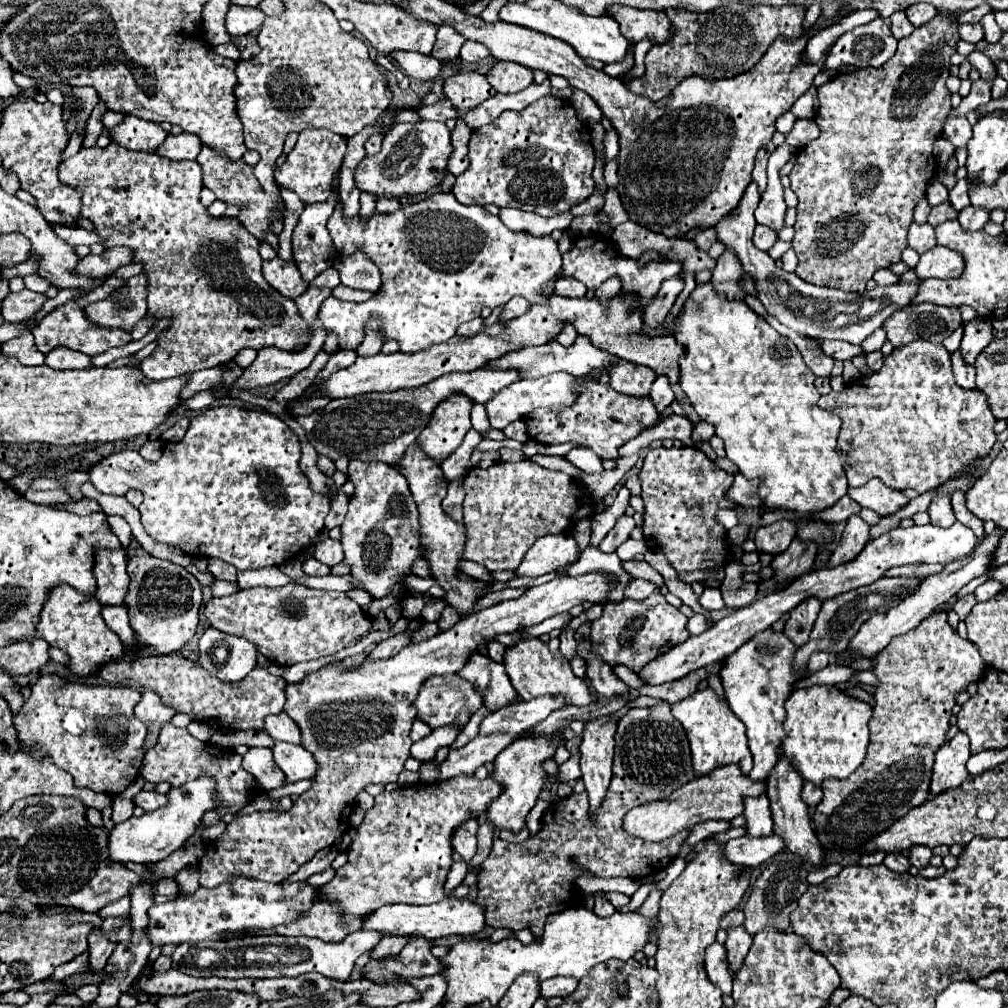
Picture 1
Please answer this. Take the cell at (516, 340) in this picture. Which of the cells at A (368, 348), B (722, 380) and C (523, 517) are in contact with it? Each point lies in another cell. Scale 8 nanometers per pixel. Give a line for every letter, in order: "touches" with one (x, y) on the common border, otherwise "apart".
A: touches (369, 355)
B: touches (682, 357)
C: apart

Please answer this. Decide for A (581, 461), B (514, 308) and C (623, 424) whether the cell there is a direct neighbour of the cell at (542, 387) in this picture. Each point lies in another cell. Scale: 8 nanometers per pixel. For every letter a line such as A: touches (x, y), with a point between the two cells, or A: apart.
A: apart
B: apart
C: touches (566, 407)

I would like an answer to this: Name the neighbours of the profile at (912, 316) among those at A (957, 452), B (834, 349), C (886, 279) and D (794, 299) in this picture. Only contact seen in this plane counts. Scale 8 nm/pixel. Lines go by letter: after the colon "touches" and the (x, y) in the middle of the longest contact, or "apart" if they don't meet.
A: touches (918, 339)
B: apart
C: apart
D: touches (892, 313)

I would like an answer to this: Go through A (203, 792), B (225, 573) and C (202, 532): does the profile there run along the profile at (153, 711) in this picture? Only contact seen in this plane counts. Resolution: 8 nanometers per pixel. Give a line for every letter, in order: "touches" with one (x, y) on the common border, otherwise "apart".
A: apart
B: apart
C: apart

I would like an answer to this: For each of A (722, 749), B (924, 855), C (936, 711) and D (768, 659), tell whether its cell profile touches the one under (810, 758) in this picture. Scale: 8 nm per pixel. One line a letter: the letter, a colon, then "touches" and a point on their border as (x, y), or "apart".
A: apart
B: apart
C: touches (863, 758)
D: touches (783, 721)

